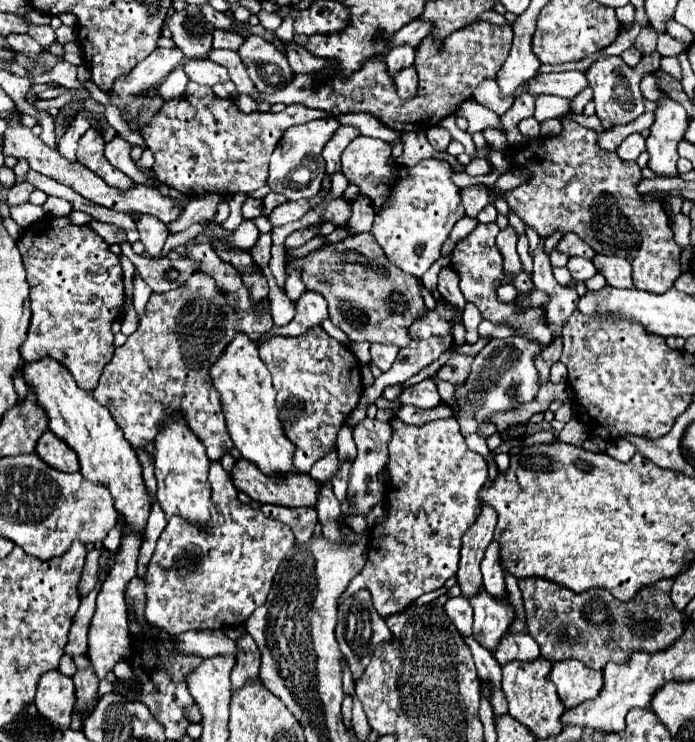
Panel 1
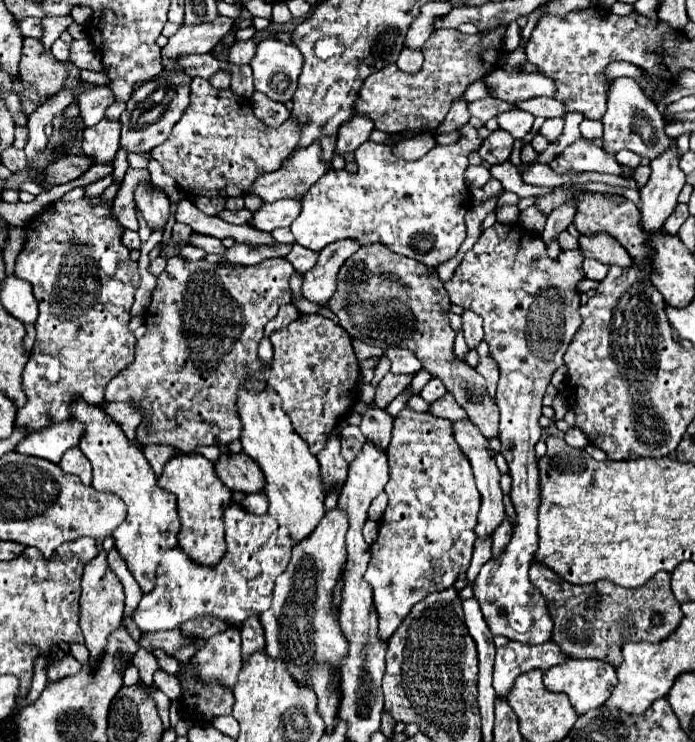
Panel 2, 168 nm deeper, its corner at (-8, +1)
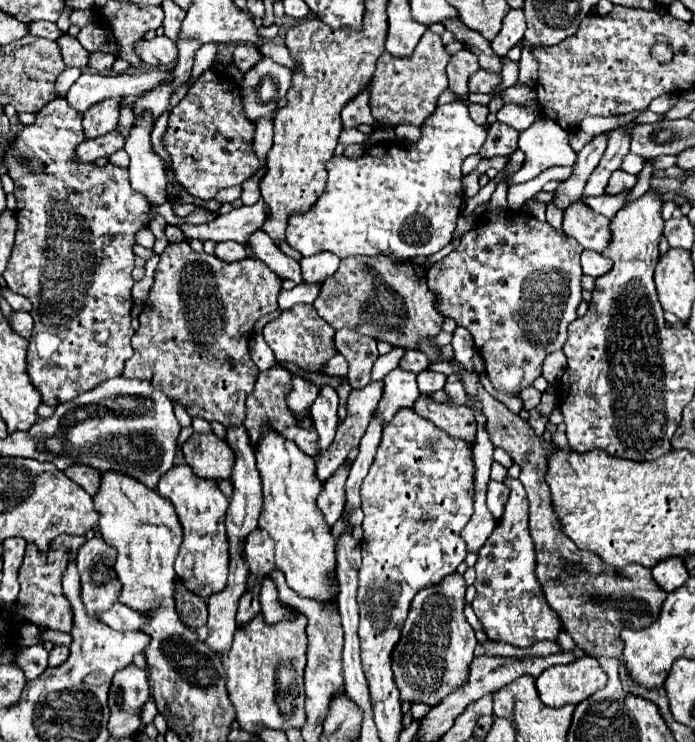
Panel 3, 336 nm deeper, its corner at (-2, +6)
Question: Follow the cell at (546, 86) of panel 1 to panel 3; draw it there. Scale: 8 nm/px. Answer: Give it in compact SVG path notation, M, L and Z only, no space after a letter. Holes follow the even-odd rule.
M480 69L474 75L470 75L468 85L470 85L470 93L492 93L502 81L502 75L496 71L486 71Z

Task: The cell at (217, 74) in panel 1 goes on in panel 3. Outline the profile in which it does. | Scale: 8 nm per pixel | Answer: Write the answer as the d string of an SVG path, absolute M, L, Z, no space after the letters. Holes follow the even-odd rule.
M166 35L136 43L136 53L148 65L170 65L172 61L178 61L178 47L172 39L166 39Z

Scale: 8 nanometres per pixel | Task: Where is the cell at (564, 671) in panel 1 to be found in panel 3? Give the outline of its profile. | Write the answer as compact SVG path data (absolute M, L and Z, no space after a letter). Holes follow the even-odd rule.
M580 657L568 665L554 665L536 679L540 699L550 707L562 707L566 703L578 705L594 695L608 677L594 657Z

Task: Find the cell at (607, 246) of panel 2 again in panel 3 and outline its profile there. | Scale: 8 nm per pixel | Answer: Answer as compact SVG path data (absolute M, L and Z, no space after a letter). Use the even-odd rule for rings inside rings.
M578 201L564 211L564 233L576 239L584 249L598 253L602 253L612 239L610 219Z

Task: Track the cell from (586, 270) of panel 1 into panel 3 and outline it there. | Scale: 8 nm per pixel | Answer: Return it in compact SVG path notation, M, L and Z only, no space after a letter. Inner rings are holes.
M582 251L582 271L584 275L590 275L590 277L600 277L604 275L606 271L610 271L612 263L608 259L604 259L600 253L596 251Z

